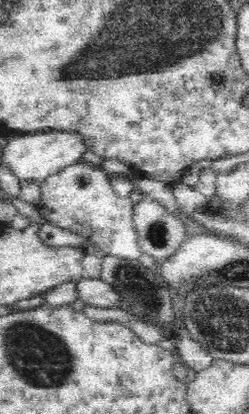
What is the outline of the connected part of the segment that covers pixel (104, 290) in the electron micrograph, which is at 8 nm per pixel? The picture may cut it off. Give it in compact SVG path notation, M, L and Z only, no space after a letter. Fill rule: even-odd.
M84 277L76 283L78 300L86 306L102 308L121 307L122 301L118 293L108 286L107 282L100 279Z

